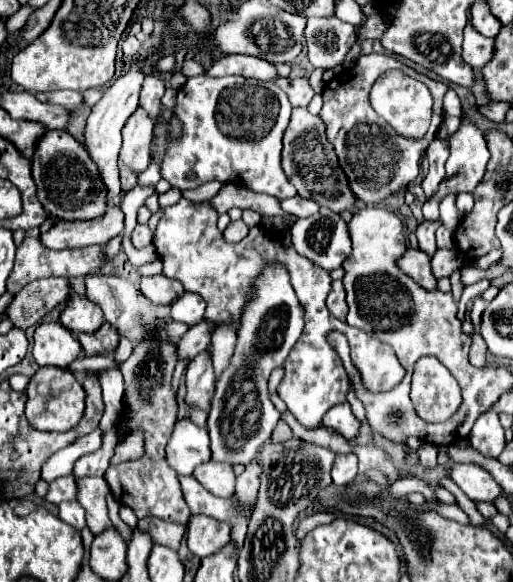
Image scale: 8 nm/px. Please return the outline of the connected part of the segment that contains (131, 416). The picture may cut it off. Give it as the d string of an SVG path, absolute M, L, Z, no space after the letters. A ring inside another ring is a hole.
M150 336L142 344L136 344L130 358L120 364L120 372L124 376L124 412L116 422L116 430L124 434L132 434L142 430L144 434L144 454L138 460L120 462L118 466L110 466L104 474L114 498L130 506L138 518L160 518L170 522L186 524L190 520L190 510L182 500L180 482L176 478L174 468L166 464L166 444L172 436L172 428L178 416L176 394L172 390L172 374L178 362L176 356L176 342L174 340L158 340L158 336Z

